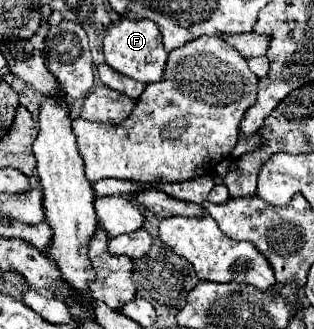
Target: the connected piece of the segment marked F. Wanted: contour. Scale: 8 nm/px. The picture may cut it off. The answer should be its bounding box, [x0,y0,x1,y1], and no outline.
[103,16,169,84]

